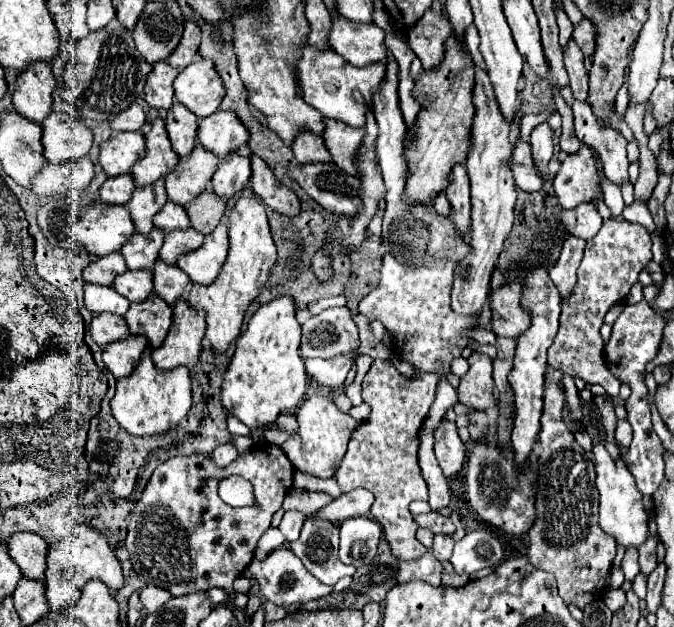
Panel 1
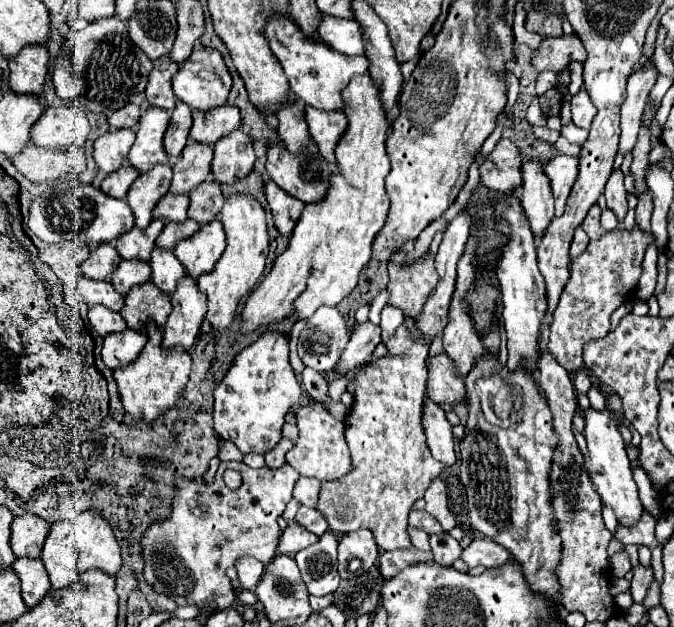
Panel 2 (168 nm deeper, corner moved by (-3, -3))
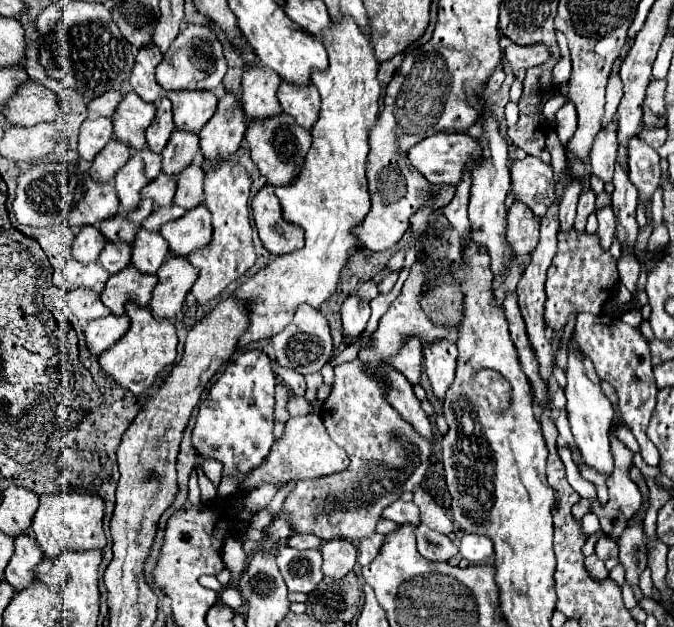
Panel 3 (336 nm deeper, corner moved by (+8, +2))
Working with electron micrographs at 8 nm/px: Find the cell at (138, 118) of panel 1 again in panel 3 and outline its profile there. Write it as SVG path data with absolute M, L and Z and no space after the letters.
M109 90L107 94L101 94L99 98L95 98L95 100L91 100L89 102L89 114L93 116L93 118L99 118L99 116L113 116L115 114L115 110L117 110L117 104L121 102L121 94L119 92L115 92L115 90Z

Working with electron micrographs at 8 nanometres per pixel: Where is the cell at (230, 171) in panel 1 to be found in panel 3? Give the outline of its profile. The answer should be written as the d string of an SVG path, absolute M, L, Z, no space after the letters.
M225 92L225 96L219 98L215 116L199 132L201 152L205 160L217 164L219 160L235 154L241 148L245 130L247 128L243 124L243 110L239 102L233 94Z

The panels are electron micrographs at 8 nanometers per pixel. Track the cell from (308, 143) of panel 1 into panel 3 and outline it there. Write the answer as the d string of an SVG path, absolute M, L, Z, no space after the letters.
M245 66L245 74L243 74L243 96L241 96L241 104L243 104L243 112L249 118L271 118L283 112L283 108L279 106L279 92L281 86L281 78L279 74L275 74L271 68L263 68L263 66Z

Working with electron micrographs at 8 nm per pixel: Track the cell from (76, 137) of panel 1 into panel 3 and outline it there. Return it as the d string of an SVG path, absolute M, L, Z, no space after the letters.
M29 80L7 102L3 114L11 126L27 128L41 122L55 122L59 116L59 100L55 92Z

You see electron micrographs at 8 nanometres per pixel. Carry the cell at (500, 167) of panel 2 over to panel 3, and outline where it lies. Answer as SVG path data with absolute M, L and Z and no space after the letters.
M435 134L419 144L415 144L409 150L409 160L411 164L431 182L431 184L443 184L443 186L457 186L463 178L463 170L471 170L471 166L477 164L475 158L481 154L481 144L477 138L469 134Z

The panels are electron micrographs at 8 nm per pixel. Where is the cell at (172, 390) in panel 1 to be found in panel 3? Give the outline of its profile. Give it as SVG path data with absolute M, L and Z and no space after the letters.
M127 304L125 308L127 316L131 318L131 328L111 350L99 356L99 364L119 386L127 388L135 396L141 396L155 384L159 372L173 364L177 356L177 334L171 322L155 322L155 318L151 318L149 306L141 308L137 304Z

